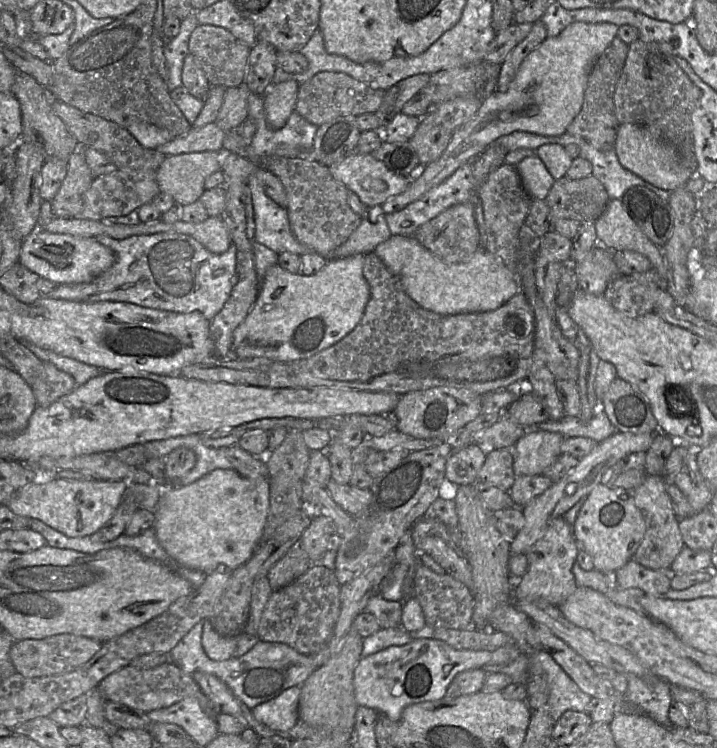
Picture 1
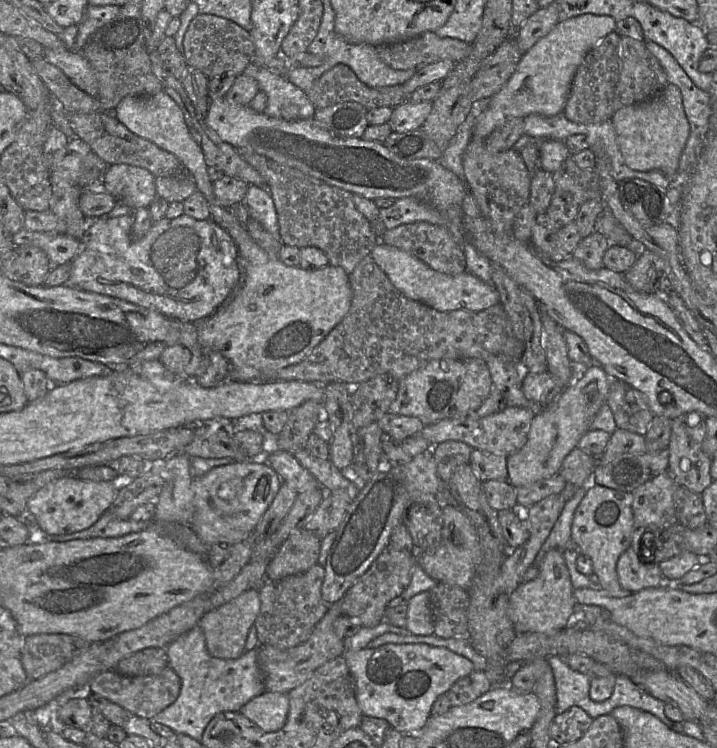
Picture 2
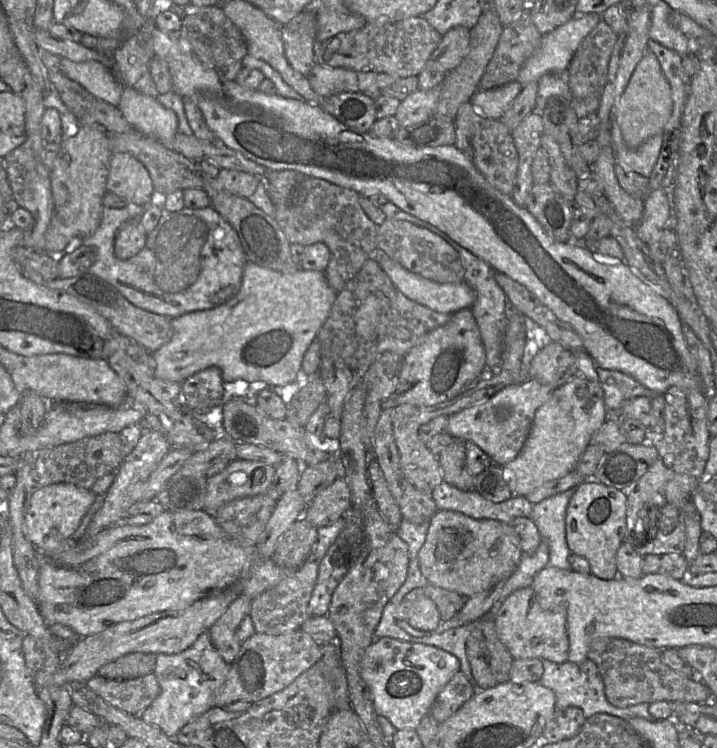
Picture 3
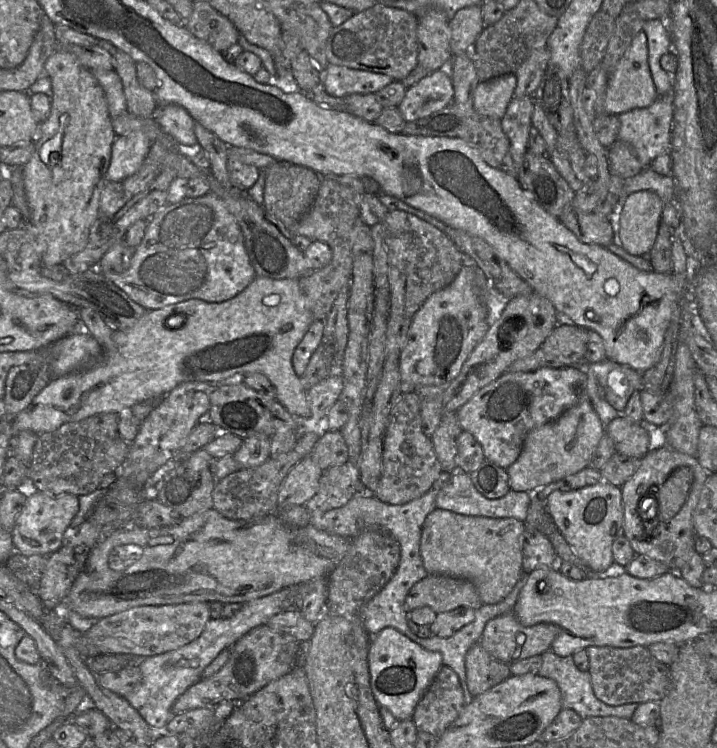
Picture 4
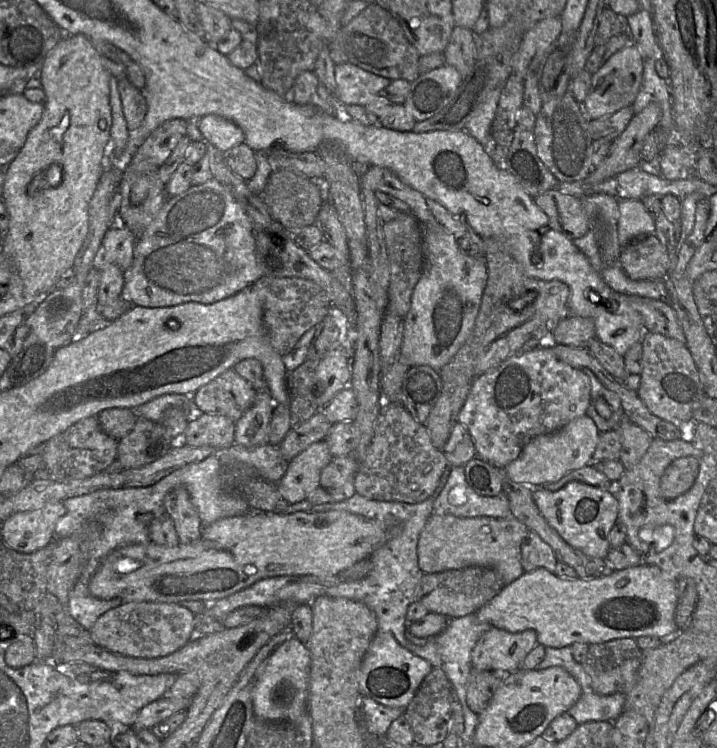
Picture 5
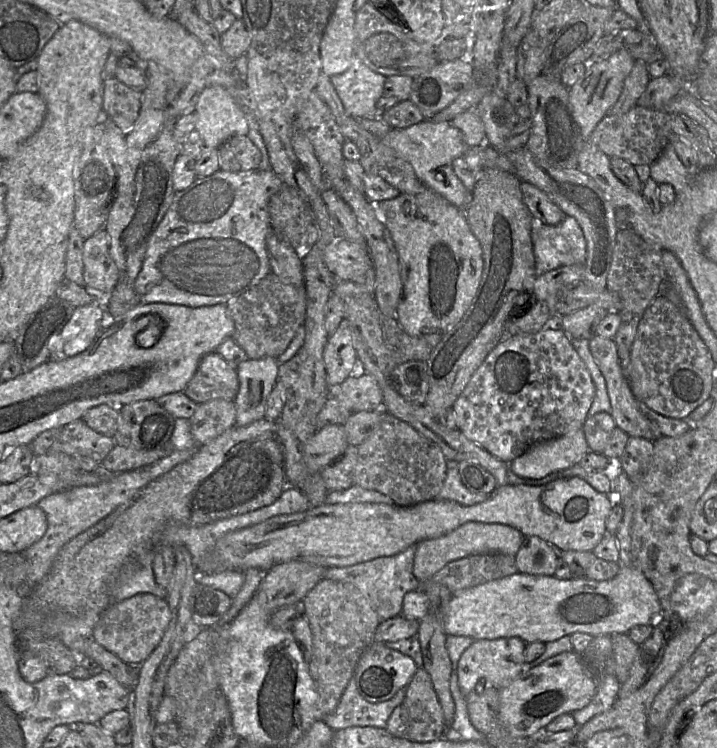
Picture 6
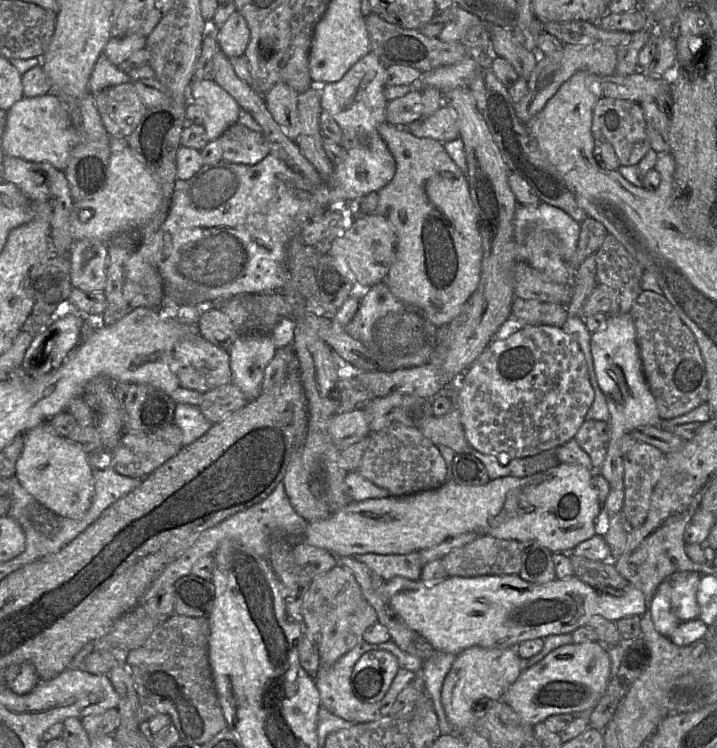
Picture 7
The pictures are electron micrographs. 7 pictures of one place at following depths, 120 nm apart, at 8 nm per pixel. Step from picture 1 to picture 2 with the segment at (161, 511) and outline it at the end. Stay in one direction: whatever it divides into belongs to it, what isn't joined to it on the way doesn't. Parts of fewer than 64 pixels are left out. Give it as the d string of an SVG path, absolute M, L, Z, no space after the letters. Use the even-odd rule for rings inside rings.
M261 458L231 462L192 481L195 512L191 523L208 544L236 544L251 536L281 485L279 475Z

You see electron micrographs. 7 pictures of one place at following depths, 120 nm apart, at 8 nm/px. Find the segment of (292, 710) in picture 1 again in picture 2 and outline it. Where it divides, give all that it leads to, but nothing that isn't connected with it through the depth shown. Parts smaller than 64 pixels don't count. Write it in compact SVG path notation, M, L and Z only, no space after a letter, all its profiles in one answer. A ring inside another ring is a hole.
M264 692L241 707L239 712L266 732L283 728L289 712L286 692Z

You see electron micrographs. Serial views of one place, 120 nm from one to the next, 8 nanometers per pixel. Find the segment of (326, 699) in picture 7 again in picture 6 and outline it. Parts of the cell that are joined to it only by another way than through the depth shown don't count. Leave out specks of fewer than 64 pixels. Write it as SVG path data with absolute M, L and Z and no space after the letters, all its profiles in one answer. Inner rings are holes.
M354 674L336 709L323 721L334 731L353 726L385 728L393 710L404 702L406 690L407 687L403 687L389 700L372 703L359 694Z

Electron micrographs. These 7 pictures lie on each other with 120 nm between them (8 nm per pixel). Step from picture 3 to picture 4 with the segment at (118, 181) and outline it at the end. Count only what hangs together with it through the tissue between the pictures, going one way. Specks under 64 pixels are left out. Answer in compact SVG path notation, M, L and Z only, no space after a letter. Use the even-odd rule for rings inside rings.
M133 131L116 136L112 147L106 180L123 182L142 166L151 144L151 138L143 131Z

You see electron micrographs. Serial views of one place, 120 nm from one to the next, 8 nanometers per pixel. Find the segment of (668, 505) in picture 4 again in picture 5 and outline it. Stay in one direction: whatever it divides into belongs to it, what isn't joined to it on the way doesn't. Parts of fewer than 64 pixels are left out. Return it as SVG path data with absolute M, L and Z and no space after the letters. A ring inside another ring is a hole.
M682 457L671 462L660 479L660 493L665 500L674 500L694 485L699 475L695 457Z

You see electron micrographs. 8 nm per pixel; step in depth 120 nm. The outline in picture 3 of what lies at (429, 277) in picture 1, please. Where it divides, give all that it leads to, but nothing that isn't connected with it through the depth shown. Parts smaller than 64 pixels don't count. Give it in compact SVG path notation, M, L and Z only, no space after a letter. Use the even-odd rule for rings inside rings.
M376 251L373 257L403 295L431 310L452 314L474 303L475 292L465 281L434 282L408 271L382 251Z

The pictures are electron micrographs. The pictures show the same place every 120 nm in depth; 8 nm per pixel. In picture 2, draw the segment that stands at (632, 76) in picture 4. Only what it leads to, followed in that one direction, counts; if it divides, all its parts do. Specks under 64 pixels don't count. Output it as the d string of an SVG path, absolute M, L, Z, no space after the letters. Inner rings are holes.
M669 83L654 97L614 112L612 124L625 164L637 171L660 170L669 179L678 170L681 153L690 136L690 126L679 89Z

